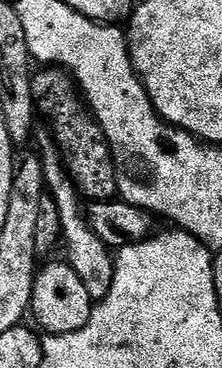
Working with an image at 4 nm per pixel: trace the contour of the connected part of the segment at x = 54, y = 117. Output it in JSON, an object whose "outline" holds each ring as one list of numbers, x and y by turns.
{"outline":[[63,67,37,68,32,74,32,94,37,114,49,121,47,124,64,169,79,189,81,198,89,202,113,200,117,196,121,179,121,174,116,173,118,161,72,74]]}

